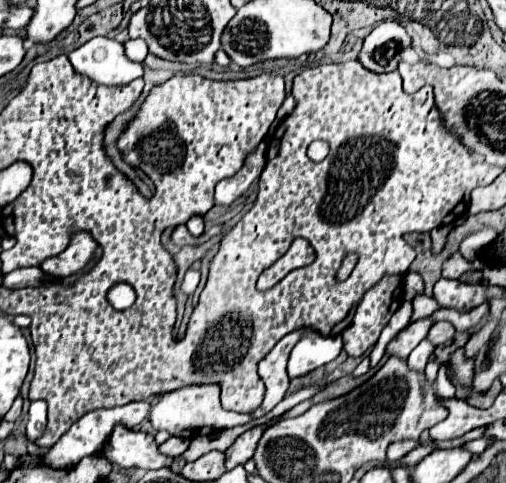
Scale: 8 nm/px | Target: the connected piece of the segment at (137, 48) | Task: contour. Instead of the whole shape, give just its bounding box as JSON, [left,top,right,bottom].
[124,39,148,63]

